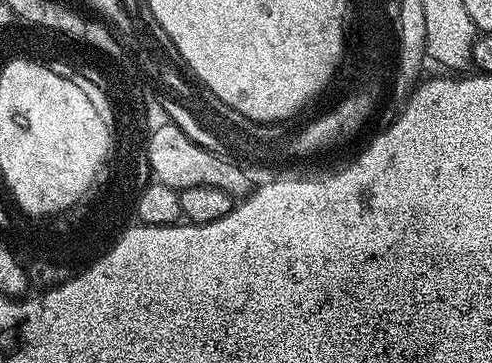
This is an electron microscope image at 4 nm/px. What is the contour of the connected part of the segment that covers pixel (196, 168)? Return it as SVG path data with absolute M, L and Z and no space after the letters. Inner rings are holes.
M165 123L156 131L148 134L148 160L155 167L160 167L160 185L167 185L176 190L188 187L208 187L215 185L224 191L228 191L235 199L249 194L252 184L248 179L247 170L237 160L222 157L219 153L208 151L200 147L200 143L192 143L180 127ZM242 193L242 194L241 194Z

